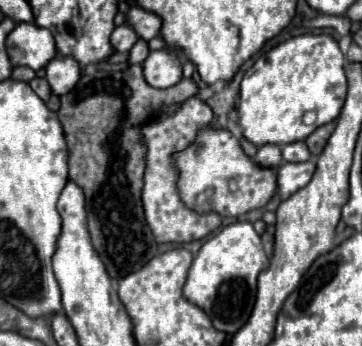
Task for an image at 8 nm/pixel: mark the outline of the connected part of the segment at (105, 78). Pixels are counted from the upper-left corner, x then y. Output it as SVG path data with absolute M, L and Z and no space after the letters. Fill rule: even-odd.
M132 64L122 72L94 70L82 74L76 88L60 98L58 120L64 128L68 144L70 180L84 190L86 216L92 246L102 258L106 272L112 280L120 280L132 272L138 272L152 258L160 254L160 248L144 220L142 186L146 170L146 142L142 126L154 118L154 112L198 94L198 86L192 78L182 78L176 86L160 90L152 88L144 80L142 64ZM74 118L88 120L88 124L72 122Z

